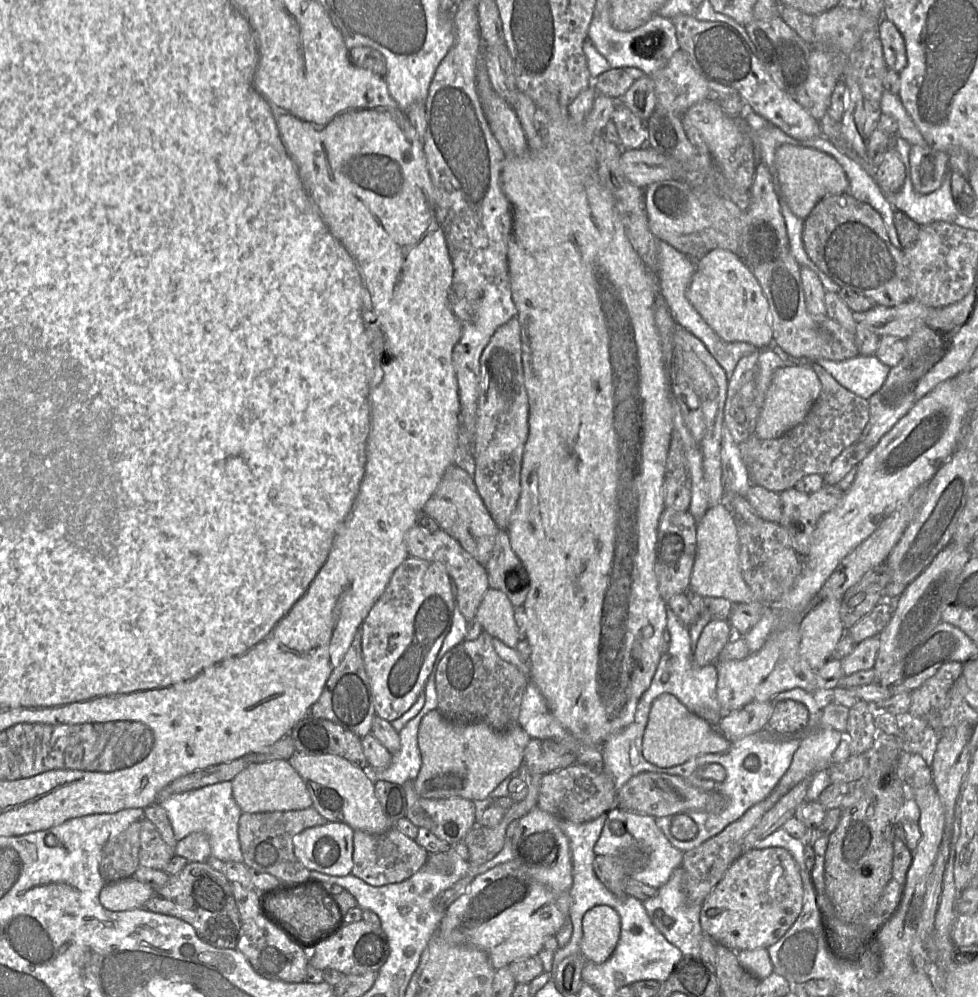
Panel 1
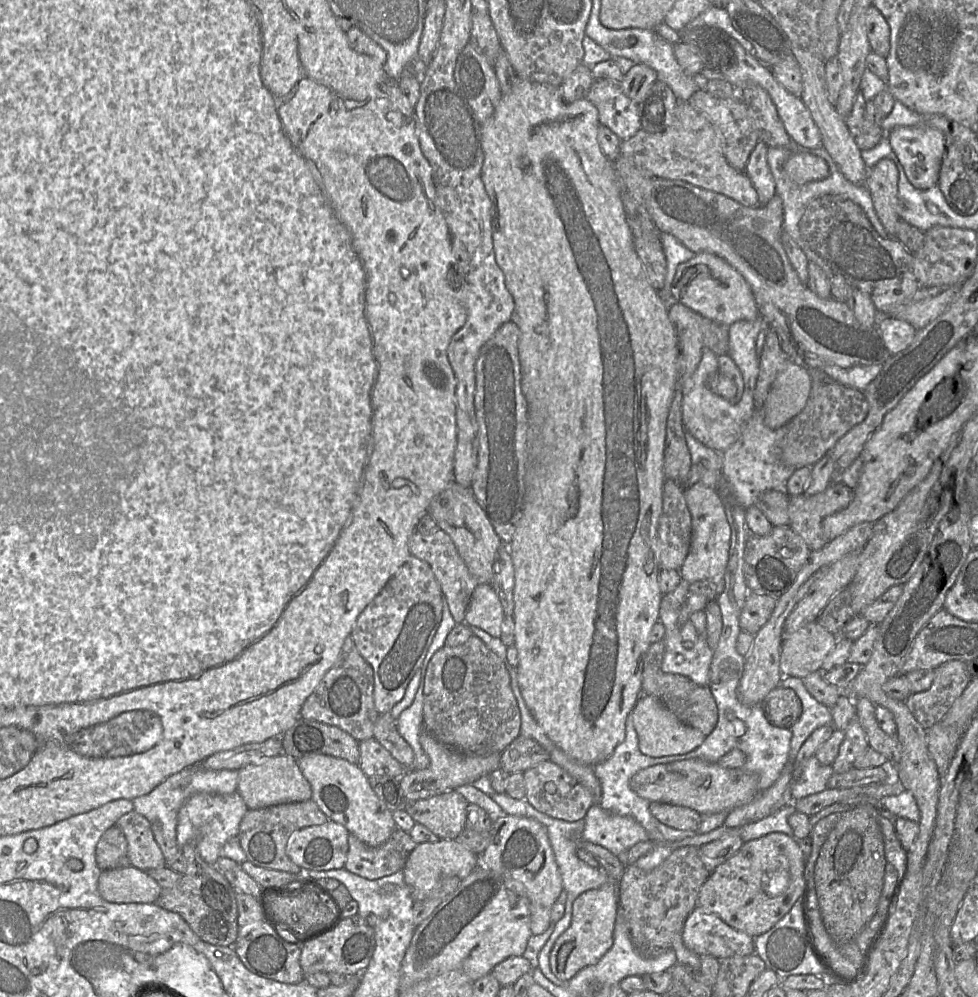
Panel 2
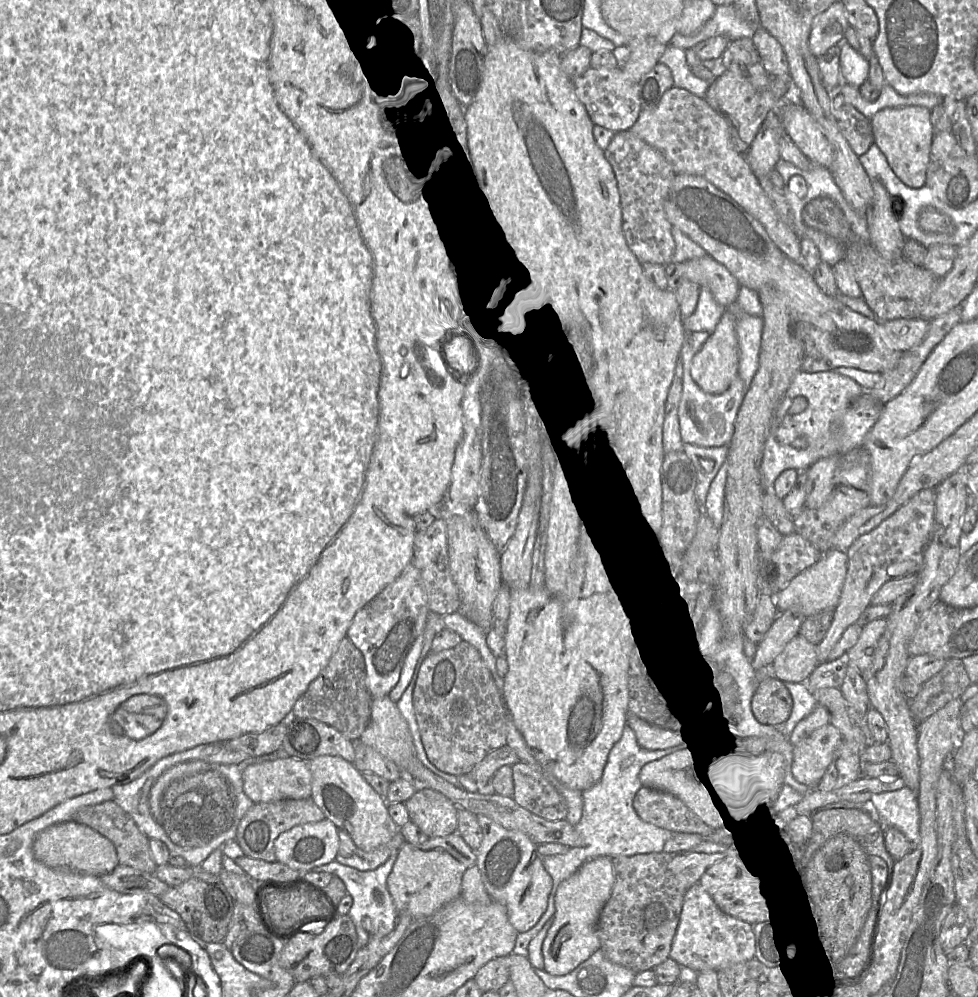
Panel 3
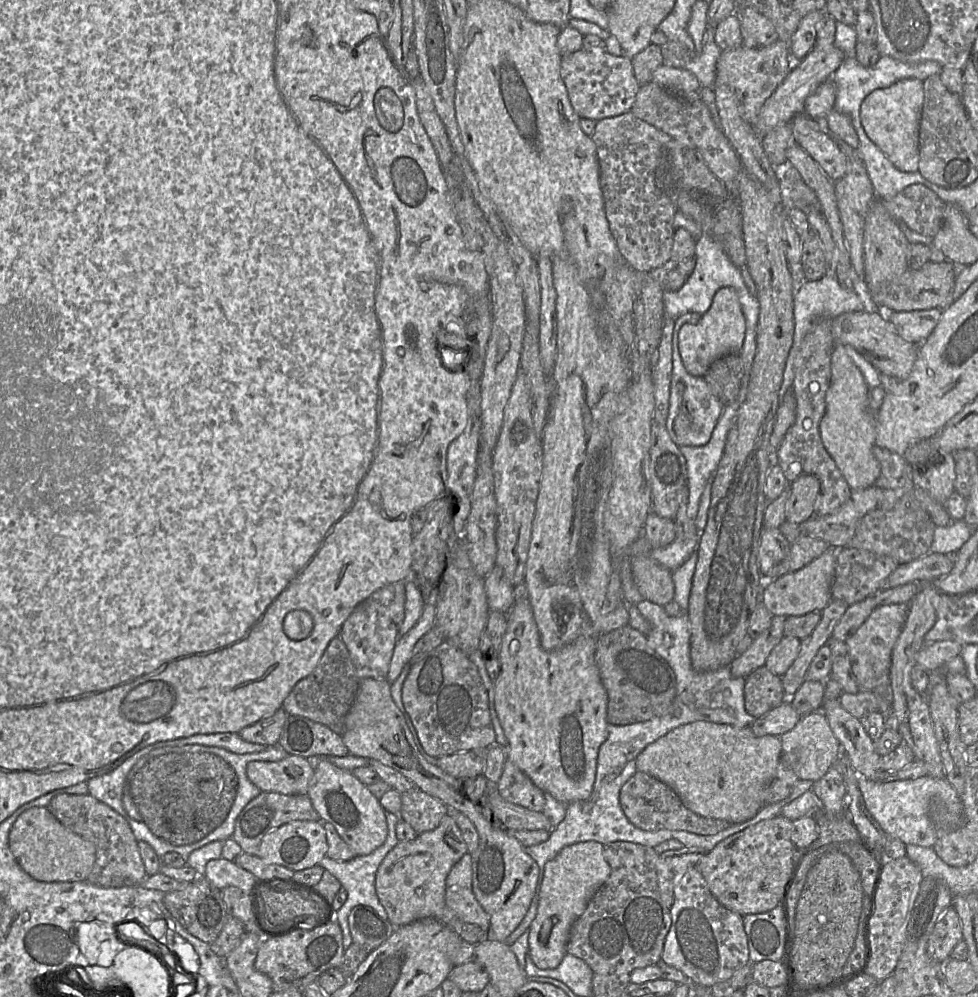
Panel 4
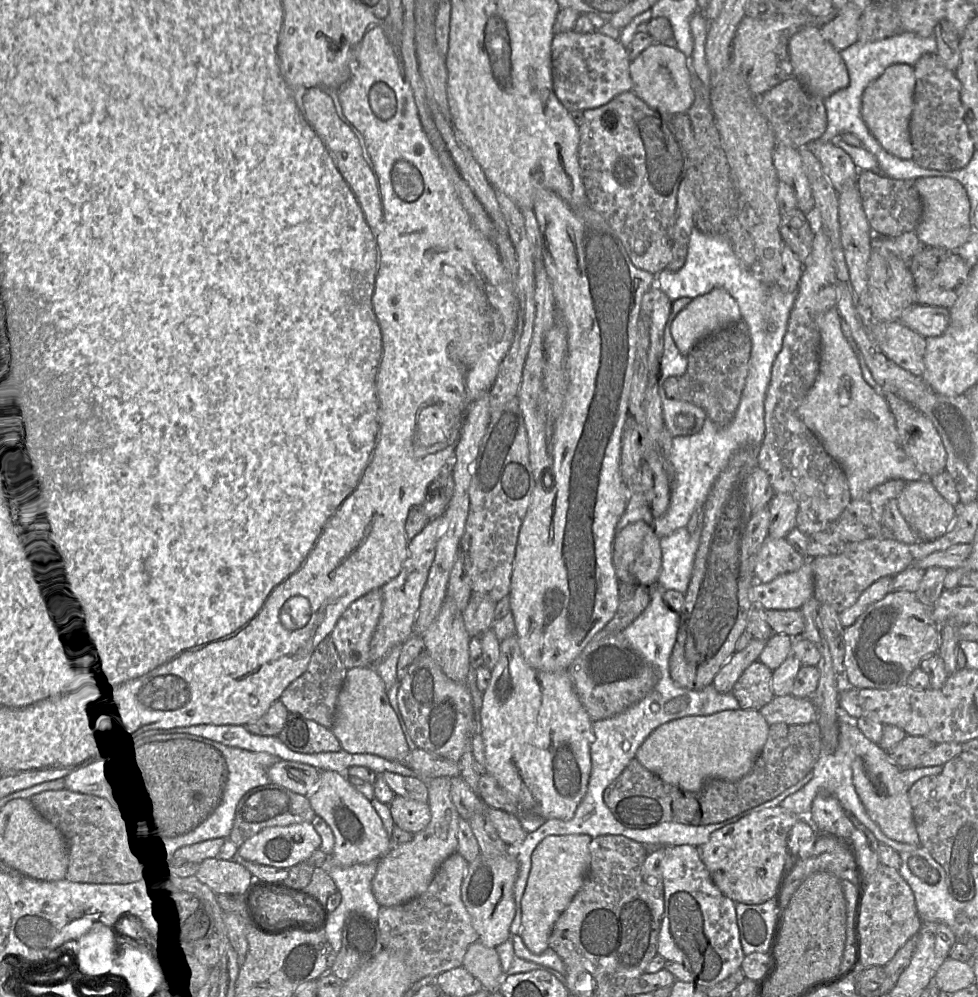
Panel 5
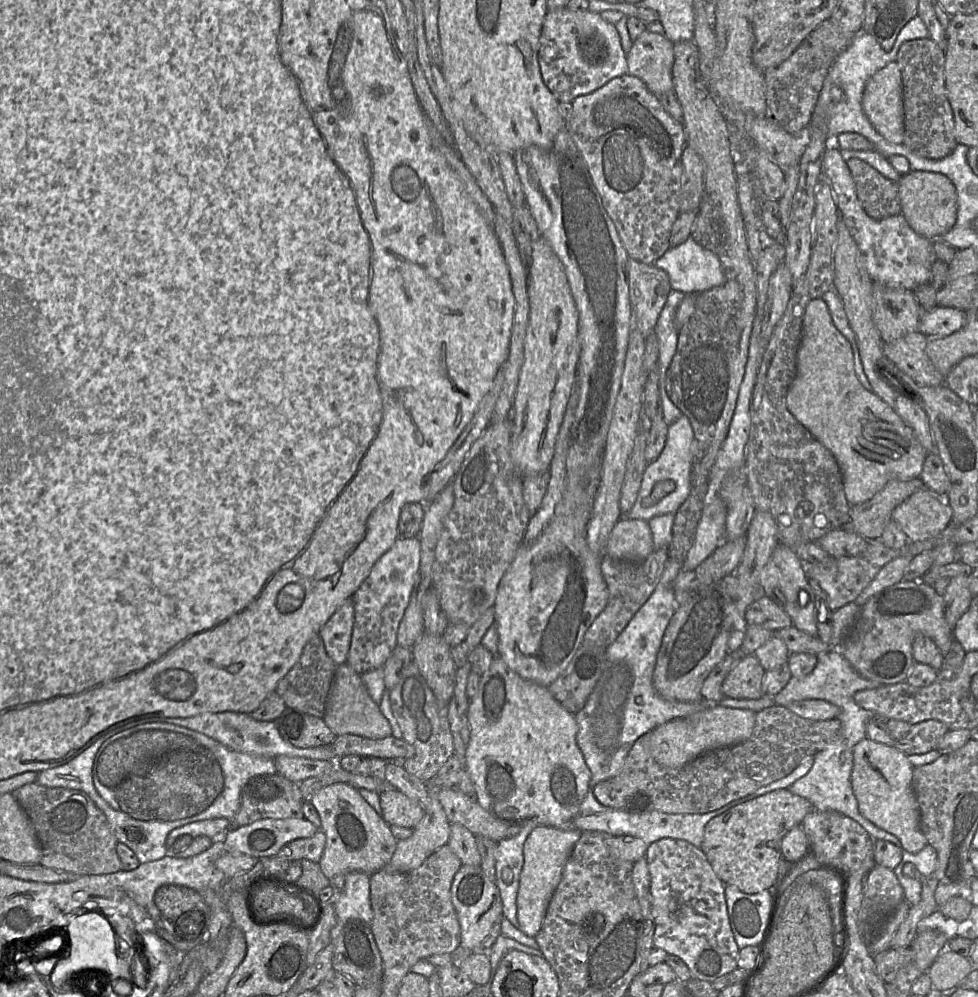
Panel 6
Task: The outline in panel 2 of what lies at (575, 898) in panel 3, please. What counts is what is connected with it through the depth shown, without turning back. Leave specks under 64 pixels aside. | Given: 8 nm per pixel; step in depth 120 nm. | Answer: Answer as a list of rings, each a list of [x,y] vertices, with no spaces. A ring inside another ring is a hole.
[[[607,882],[598,889],[579,895],[572,908],[569,928],[556,940],[550,953],[550,968],[556,978],[568,981],[581,969],[598,963],[614,942],[618,911],[618,884]]]

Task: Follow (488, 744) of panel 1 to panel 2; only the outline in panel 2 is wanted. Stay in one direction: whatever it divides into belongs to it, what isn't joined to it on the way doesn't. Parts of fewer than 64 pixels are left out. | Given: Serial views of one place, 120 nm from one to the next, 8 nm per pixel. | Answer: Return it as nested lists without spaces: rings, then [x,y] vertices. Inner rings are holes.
[[[424,723],[419,741],[429,758],[430,764],[426,769],[407,771],[400,777],[400,788],[406,800],[422,800],[455,791],[459,786],[472,785],[479,778],[489,776],[500,769],[501,753],[467,755],[454,751],[441,744],[426,731]]]

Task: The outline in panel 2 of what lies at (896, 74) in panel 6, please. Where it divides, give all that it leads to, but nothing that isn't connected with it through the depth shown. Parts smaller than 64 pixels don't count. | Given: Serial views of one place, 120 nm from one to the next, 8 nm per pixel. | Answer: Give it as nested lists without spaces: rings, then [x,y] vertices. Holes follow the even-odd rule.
[[[927,125],[899,126],[886,135],[906,177],[915,188],[927,190],[937,185],[947,145],[947,136],[941,130]]]

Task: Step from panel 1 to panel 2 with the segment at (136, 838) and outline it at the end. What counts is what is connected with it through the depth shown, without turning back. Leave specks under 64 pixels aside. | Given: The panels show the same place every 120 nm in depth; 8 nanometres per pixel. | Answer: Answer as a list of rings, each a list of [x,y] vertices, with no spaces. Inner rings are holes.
[[[113,826],[105,831],[96,847],[96,861],[101,871],[128,866],[127,840],[123,831]]]

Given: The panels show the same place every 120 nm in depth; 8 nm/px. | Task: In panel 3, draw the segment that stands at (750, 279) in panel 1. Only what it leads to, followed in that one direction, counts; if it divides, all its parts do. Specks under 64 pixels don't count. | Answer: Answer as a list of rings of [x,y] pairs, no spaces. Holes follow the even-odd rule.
[[[708,255],[677,264],[668,263],[665,274],[667,289],[675,293],[682,284],[692,282],[699,288],[707,288],[725,309],[737,301],[740,289],[738,280]]]

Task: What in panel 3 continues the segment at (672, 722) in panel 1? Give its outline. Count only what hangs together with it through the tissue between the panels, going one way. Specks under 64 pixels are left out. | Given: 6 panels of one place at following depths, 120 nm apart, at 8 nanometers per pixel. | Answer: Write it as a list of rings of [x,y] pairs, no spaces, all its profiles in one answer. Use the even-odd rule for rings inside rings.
[[[629,715],[627,723],[635,732],[638,744],[647,750],[670,749],[691,740],[679,737],[674,730],[651,724],[635,715]]]

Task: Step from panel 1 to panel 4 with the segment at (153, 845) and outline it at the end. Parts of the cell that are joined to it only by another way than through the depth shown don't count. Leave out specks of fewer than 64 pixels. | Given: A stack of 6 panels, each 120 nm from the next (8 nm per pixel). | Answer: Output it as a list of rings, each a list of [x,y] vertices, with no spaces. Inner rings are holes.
[[[61,793],[51,800],[48,809],[65,827],[95,845],[96,861],[87,882],[101,887],[124,887],[139,885],[147,877],[138,840],[125,818],[111,807],[89,794]]]

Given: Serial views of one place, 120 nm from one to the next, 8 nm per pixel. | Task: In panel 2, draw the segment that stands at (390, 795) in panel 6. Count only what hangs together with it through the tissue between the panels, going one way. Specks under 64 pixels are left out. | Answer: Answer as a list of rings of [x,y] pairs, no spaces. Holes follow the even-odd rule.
[[[456,791],[442,793],[422,800],[406,800],[404,810],[415,823],[425,826],[439,839],[455,840],[465,829],[467,800]]]

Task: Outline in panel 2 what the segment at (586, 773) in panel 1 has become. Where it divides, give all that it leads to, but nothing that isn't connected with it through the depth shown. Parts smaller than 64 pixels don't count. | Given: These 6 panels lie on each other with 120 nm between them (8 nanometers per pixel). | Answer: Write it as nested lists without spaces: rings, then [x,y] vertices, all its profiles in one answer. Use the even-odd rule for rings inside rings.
[[[551,761],[542,762],[522,774],[526,789],[524,799],[534,809],[549,817],[566,822],[577,822],[584,820],[588,810],[594,805],[590,790]]]

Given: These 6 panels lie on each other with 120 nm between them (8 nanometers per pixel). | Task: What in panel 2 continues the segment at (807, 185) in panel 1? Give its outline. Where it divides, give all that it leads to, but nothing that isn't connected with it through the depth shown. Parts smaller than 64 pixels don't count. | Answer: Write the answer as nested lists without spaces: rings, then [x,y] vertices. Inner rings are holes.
[[[807,153],[791,155],[784,163],[784,172],[797,185],[825,179],[829,175],[826,161]]]

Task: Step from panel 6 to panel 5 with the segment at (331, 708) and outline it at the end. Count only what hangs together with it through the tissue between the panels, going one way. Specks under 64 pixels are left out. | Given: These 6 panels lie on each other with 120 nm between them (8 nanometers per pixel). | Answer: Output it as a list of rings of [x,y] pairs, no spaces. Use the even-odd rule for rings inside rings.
[[[374,666],[347,670],[331,730],[342,749],[351,754],[372,754],[388,761],[403,763],[411,752],[389,703],[387,688]]]

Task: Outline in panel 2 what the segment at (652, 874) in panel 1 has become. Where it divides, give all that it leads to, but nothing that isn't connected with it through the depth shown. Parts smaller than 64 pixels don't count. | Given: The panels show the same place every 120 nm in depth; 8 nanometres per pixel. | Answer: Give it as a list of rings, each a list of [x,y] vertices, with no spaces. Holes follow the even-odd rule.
[[[598,804],[588,810],[583,821],[583,839],[607,849],[625,866],[635,865],[656,845],[632,817],[611,813]]]

